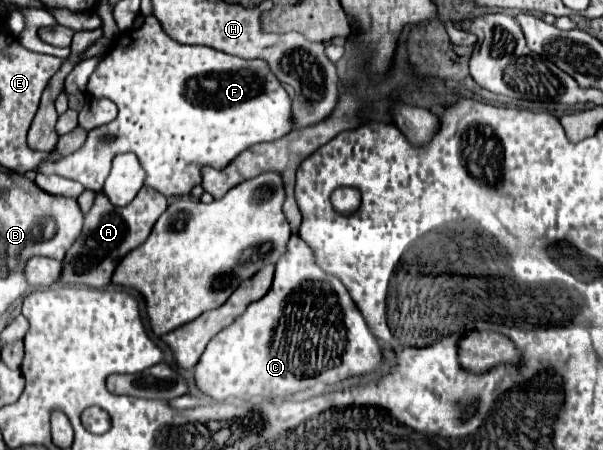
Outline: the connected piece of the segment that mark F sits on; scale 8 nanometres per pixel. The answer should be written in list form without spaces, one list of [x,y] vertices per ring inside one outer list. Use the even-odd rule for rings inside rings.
[[[146,16],[142,28],[128,30],[118,36],[110,54],[104,56],[104,62],[98,64],[96,72],[88,80],[86,90],[90,96],[110,98],[116,102],[116,120],[90,130],[86,142],[76,152],[56,162],[40,162],[36,166],[36,172],[70,178],[88,190],[100,192],[112,170],[112,158],[122,152],[132,152],[146,172],[146,188],[154,188],[166,198],[190,194],[192,186],[200,182],[202,166],[224,170],[250,146],[278,140],[294,130],[296,120],[292,114],[292,98],[266,64],[268,62],[264,60],[244,60],[208,46],[180,44],[164,34],[162,24],[156,16]]]

